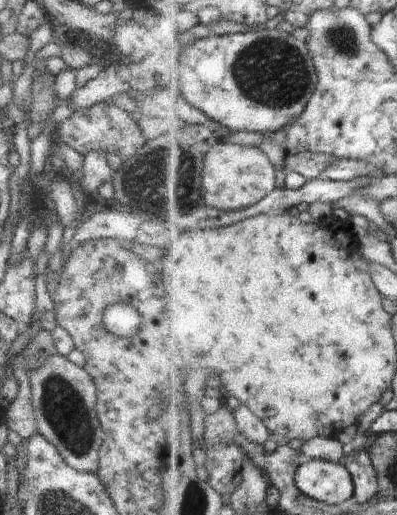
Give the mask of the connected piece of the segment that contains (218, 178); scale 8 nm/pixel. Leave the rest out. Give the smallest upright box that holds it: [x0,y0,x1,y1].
[203,140,280,212]

